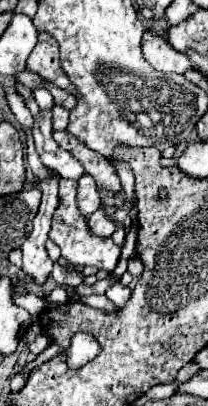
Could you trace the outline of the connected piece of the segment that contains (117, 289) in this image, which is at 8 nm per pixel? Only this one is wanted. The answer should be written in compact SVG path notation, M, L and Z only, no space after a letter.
M114 283L114 285L106 291L106 297L108 297L116 307L122 307L122 305L130 299L130 289L124 287L122 283Z

